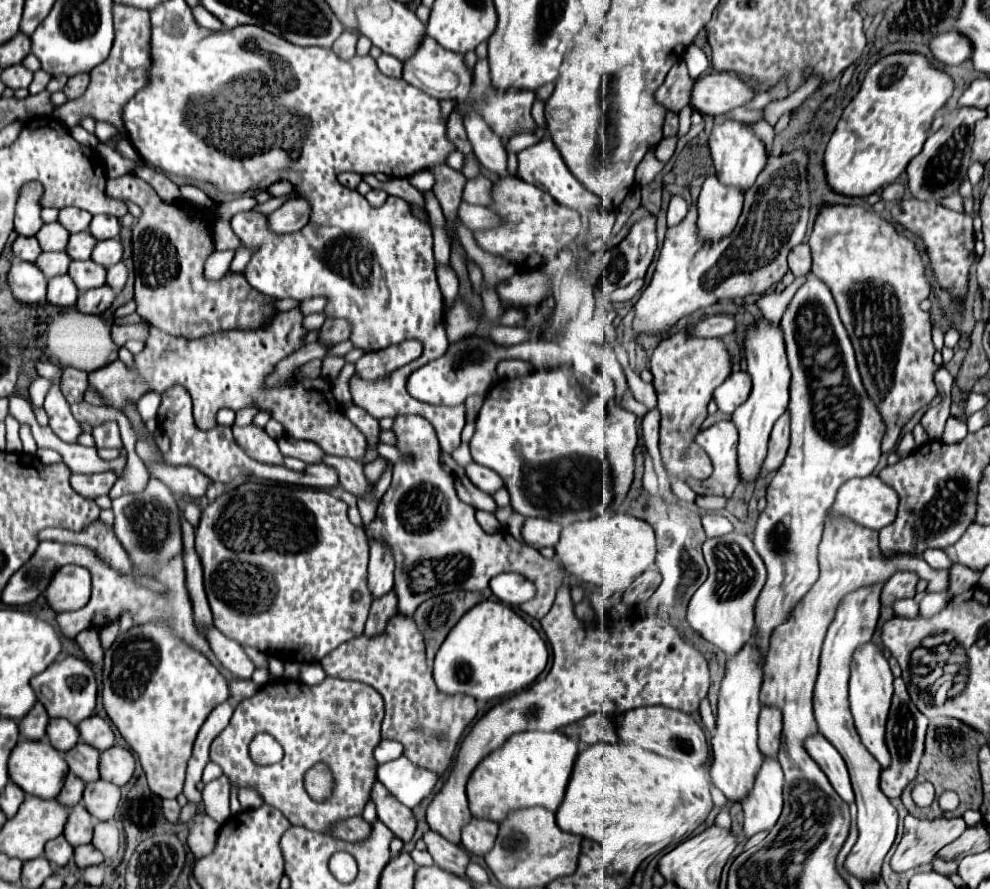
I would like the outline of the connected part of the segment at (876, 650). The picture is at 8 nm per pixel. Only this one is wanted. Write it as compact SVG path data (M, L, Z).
M867 641L853 653L849 701L851 701L851 713L855 719L857 733L863 741L863 745L873 753L873 757L877 757L877 761L881 763L883 769L889 767L889 763L891 763L891 757L889 757L889 751L885 745L885 721L887 721L891 697L893 697L893 673L889 669L889 661L883 653L883 647L873 641Z

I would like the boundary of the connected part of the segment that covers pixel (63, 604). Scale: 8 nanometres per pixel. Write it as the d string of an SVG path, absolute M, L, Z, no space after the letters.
M65 565L57 569L53 581L45 589L45 599L55 613L81 609L91 595L89 571L77 565Z

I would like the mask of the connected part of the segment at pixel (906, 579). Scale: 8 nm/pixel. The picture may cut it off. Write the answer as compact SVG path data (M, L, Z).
M897 571L887 583L881 593L883 605L893 605L897 599L903 597L915 597L915 589L919 583L919 575L915 571Z

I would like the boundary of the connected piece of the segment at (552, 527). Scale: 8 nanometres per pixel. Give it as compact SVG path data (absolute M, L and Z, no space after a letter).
M525 519L521 527L523 541L529 543L533 549L555 547L555 543L559 541L559 533L561 533L561 525L545 519Z

